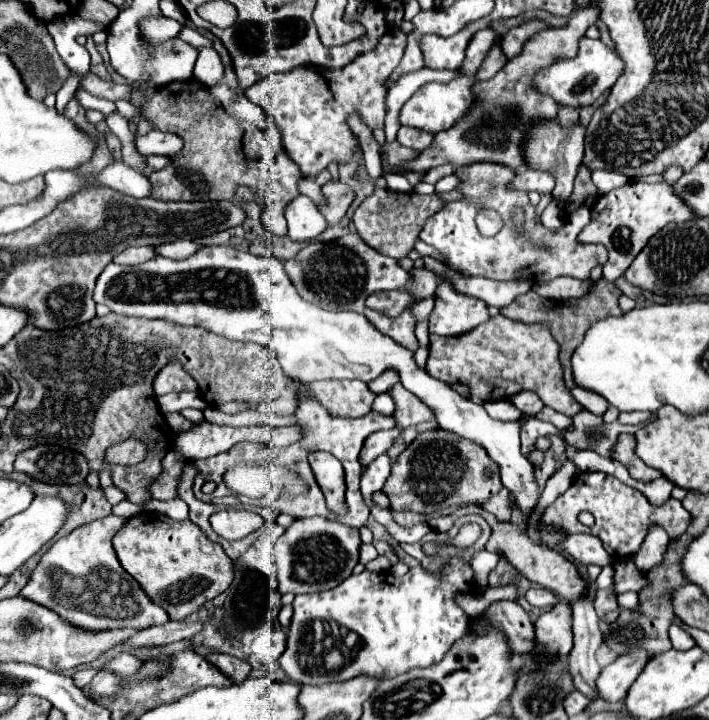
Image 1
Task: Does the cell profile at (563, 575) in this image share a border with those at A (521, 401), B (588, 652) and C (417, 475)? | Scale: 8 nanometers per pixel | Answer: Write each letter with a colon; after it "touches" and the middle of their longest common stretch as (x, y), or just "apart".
A: apart
B: touches (580, 598)
C: touches (471, 504)

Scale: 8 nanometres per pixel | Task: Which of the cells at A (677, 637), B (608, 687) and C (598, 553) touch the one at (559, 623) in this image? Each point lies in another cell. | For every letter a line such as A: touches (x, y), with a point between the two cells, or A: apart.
A: apart
B: apart
C: apart

